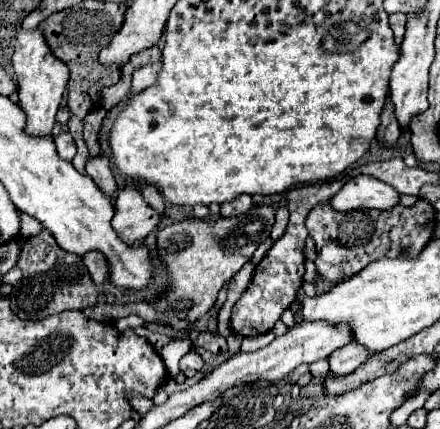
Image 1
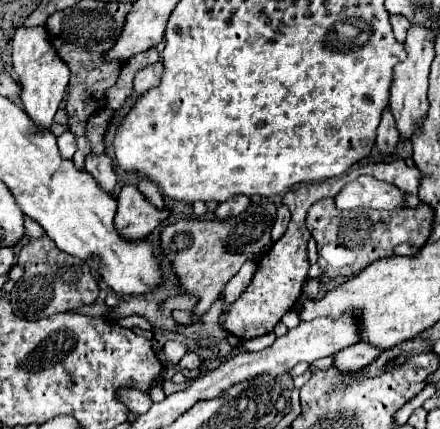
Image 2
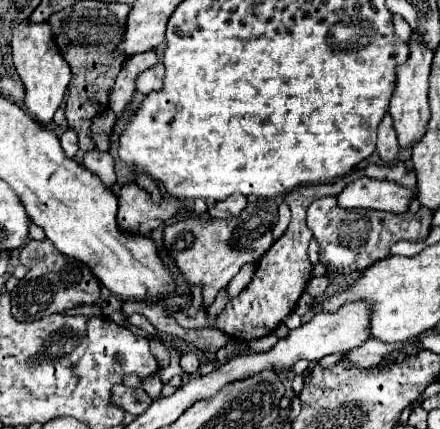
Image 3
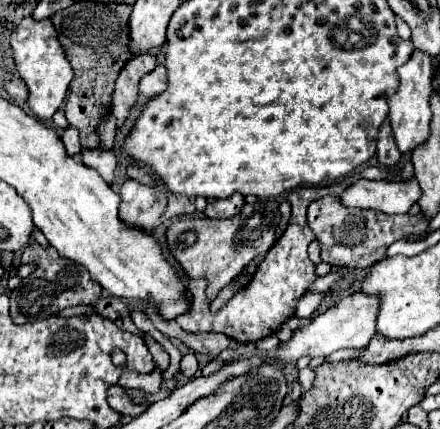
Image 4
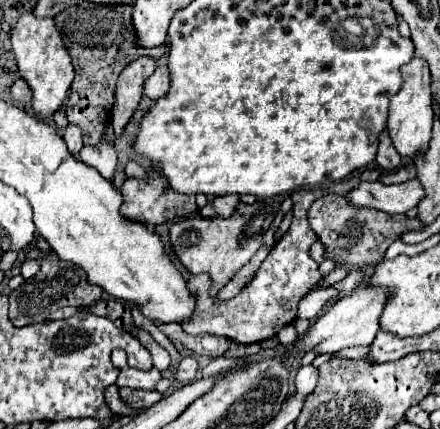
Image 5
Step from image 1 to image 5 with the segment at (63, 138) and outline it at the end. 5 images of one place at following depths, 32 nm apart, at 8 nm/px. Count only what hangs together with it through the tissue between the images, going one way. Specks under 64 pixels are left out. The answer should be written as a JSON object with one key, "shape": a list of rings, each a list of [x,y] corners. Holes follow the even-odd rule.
{"shape":[[[68,124],[68,128],[64,130],[64,136],[62,138],[64,138],[64,142],[66,142],[66,146],[68,146],[68,150],[72,154],[78,154],[80,152],[80,148],[82,148],[82,132],[80,132],[78,126]]]}

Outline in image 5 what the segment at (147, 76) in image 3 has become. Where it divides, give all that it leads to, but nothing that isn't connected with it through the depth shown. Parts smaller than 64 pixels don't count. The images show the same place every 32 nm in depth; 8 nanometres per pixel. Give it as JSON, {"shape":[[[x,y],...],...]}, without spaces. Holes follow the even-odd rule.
{"shape":[[[158,66],[154,70],[152,76],[148,76],[148,80],[144,80],[144,96],[152,98],[152,100],[158,100],[160,96],[164,96],[170,88],[170,82],[168,82],[168,68],[166,66]]]}

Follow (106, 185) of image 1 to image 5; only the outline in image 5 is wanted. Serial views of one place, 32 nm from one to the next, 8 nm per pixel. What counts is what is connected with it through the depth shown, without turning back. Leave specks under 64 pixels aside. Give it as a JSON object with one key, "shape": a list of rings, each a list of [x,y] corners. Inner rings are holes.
{"shape":[[[104,140],[96,146],[84,146],[80,150],[80,160],[92,168],[96,168],[106,180],[114,178],[116,168],[116,150],[114,146],[106,144]]]}

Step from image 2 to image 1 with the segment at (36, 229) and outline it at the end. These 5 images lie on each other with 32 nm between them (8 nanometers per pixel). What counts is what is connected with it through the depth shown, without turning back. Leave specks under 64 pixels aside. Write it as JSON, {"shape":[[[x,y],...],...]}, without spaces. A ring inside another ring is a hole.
{"shape":[[[20,211],[20,219],[21,219],[21,234],[24,236],[24,238],[36,236],[43,229],[43,226],[41,225],[40,222],[38,222],[33,217],[21,211]]]}

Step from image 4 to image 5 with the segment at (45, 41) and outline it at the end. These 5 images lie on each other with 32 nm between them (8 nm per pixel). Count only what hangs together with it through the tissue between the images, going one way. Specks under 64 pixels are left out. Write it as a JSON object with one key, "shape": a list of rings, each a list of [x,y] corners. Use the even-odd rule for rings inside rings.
{"shape":[[[32,12],[24,14],[12,28],[12,50],[16,54],[18,72],[32,90],[32,108],[38,116],[52,116],[64,102],[66,92],[74,80],[74,68],[64,48],[60,32],[52,18],[36,18]]]}

